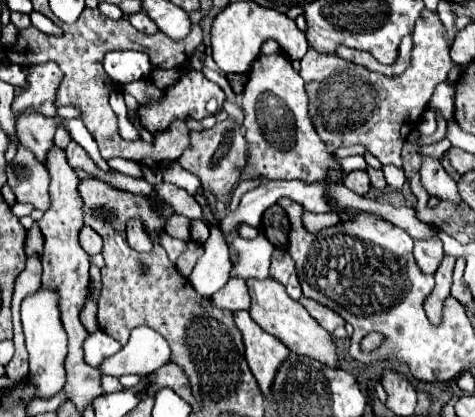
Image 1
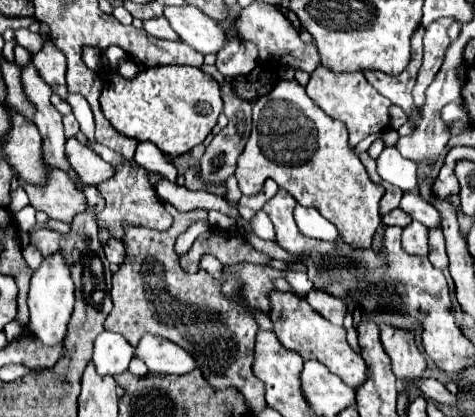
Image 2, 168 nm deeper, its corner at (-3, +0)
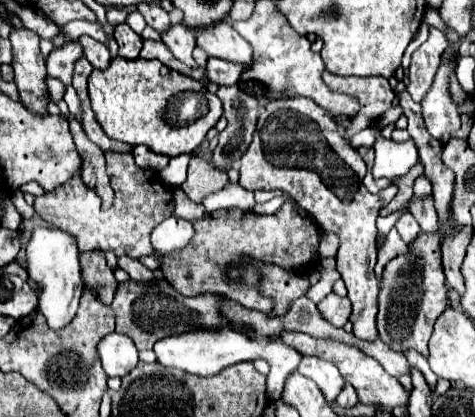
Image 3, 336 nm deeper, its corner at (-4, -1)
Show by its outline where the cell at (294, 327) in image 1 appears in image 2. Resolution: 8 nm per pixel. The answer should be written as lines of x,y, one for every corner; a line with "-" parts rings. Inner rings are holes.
271,292
271,322
275,324
275,334
283,346
301,354
303,360
319,360
323,362
333,374
339,374
345,384
351,388
359,388
367,382
367,366
345,338
345,328
335,326
325,320
319,312
315,312
305,300
299,300
295,294
289,292

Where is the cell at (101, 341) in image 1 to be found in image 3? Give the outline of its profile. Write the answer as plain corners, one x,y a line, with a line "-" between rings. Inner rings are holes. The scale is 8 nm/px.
110,333
98,343
98,357
108,377
124,377
138,363
138,349
128,335

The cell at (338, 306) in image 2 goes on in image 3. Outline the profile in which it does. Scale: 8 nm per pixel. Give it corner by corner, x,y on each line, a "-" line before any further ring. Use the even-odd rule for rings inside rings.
330,293
328,297
324,297
320,303
320,313
324,315
324,319
328,319
328,323
332,323
334,327
344,327
344,323
348,321
352,307
350,307
350,299
342,299
336,293

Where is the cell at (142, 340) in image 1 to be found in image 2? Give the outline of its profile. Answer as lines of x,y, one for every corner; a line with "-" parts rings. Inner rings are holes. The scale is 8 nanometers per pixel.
145,334
135,352
145,360
149,372
157,374
187,374
197,368
193,354
177,346
171,340
163,340
153,334

